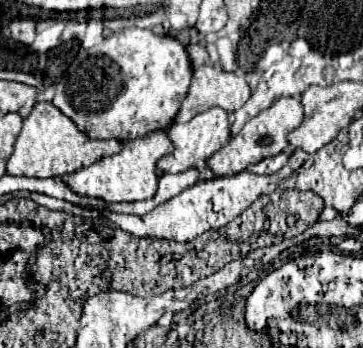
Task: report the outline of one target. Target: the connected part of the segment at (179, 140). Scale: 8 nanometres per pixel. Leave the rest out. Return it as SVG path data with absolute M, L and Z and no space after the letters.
M211 108L203 114L197 114L193 120L185 122L185 124L173 124L169 128L169 138L173 140L173 146L175 150L167 156L163 156L159 162L157 162L157 168L161 172L171 172L171 174L179 174L179 172L185 172L189 168L195 168L199 162L207 160L209 156L213 156L219 148L223 148L229 138L231 138L231 124L229 124L229 118L227 118L227 112L221 110L221 108Z

